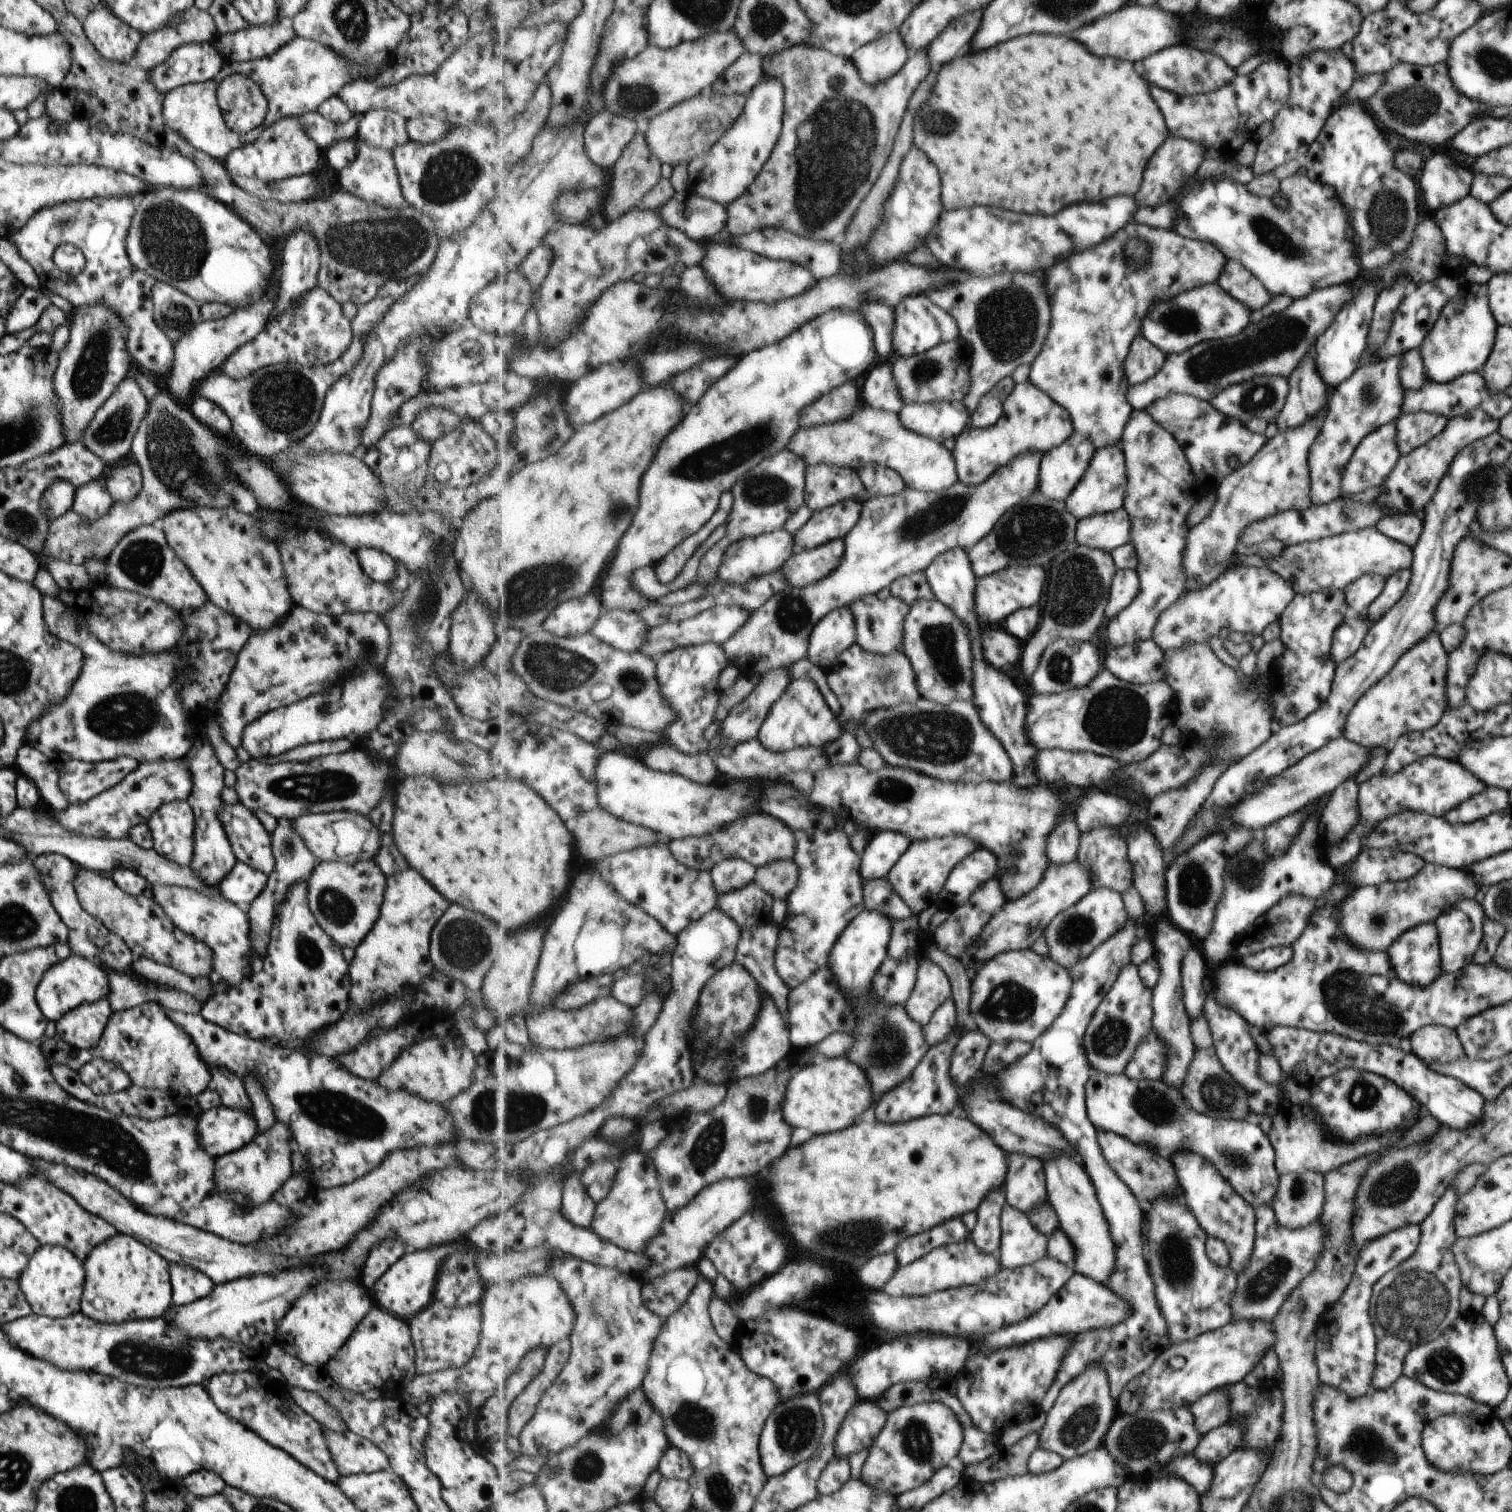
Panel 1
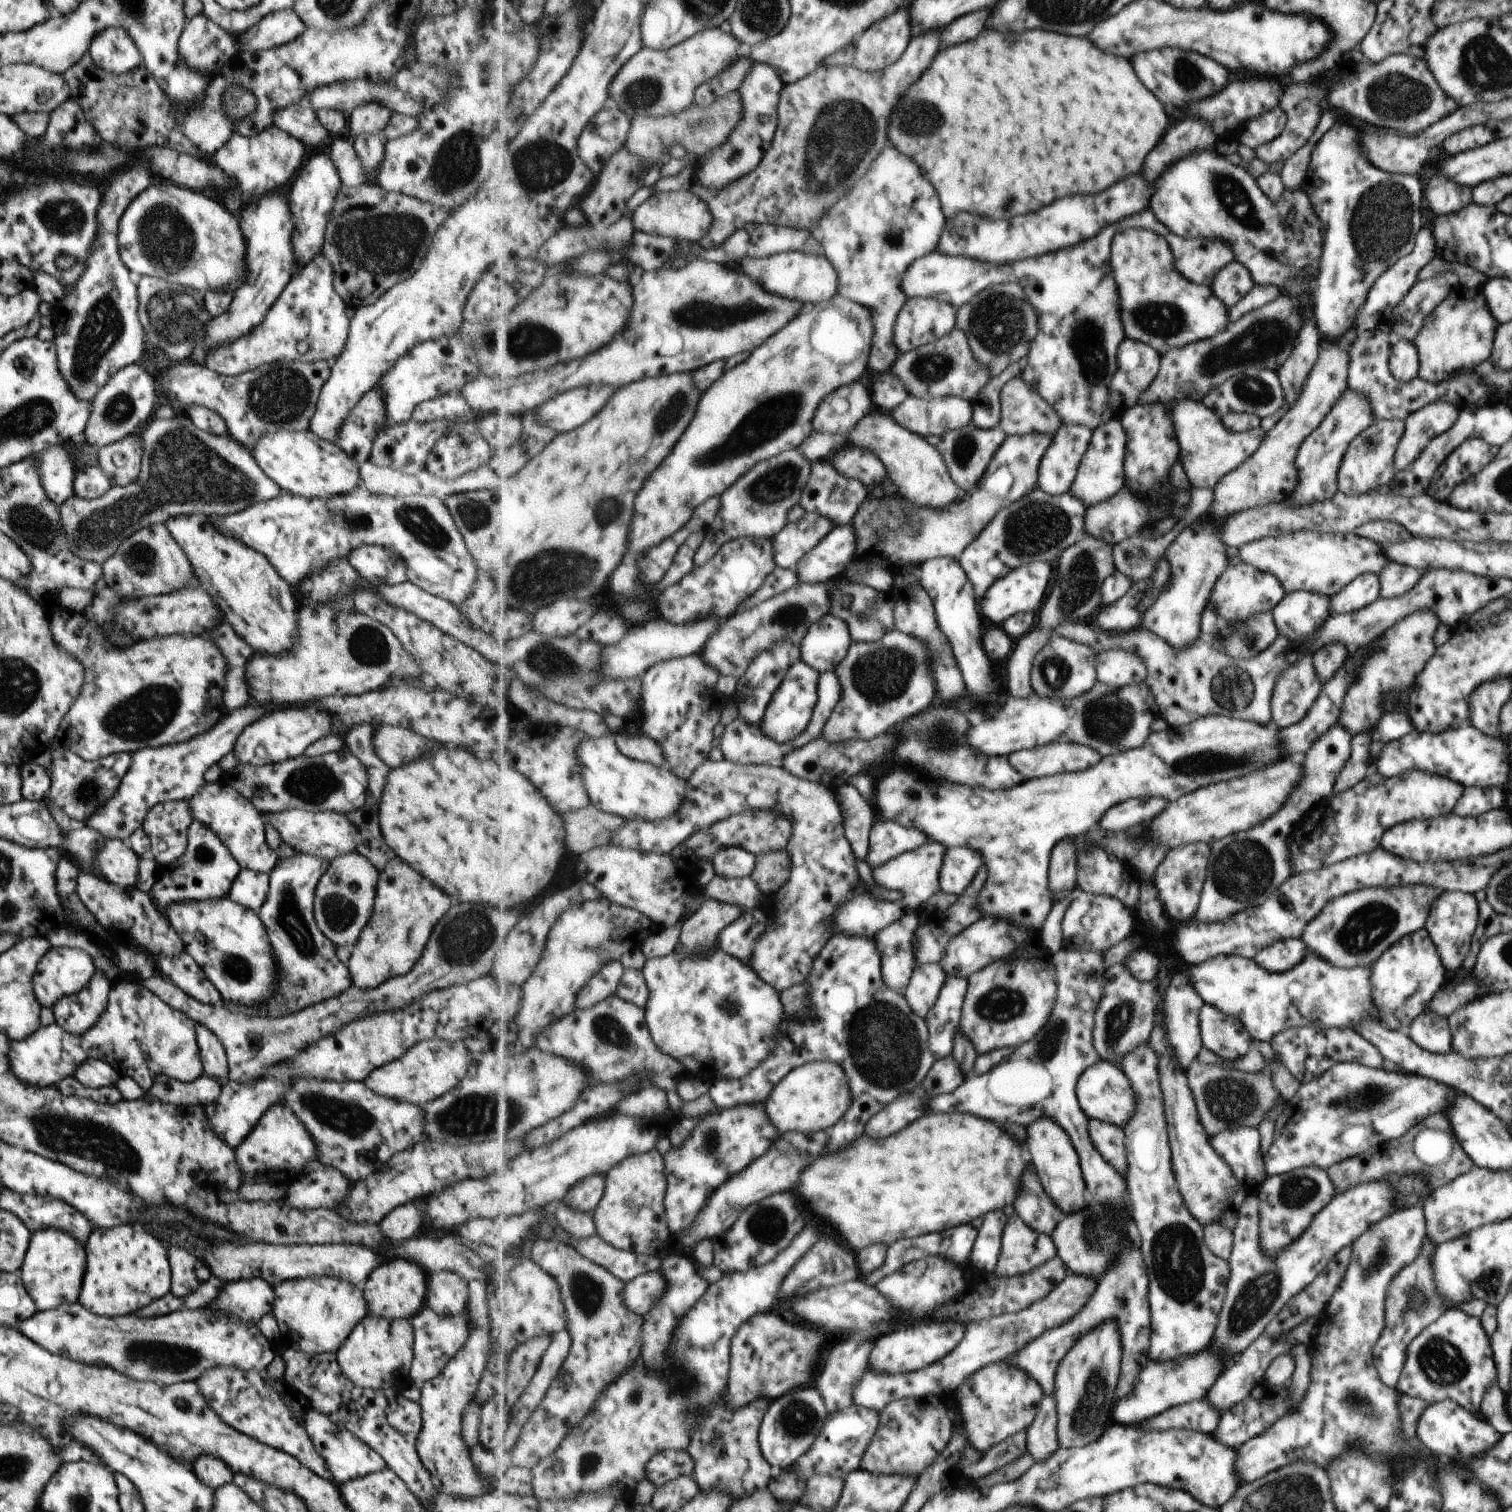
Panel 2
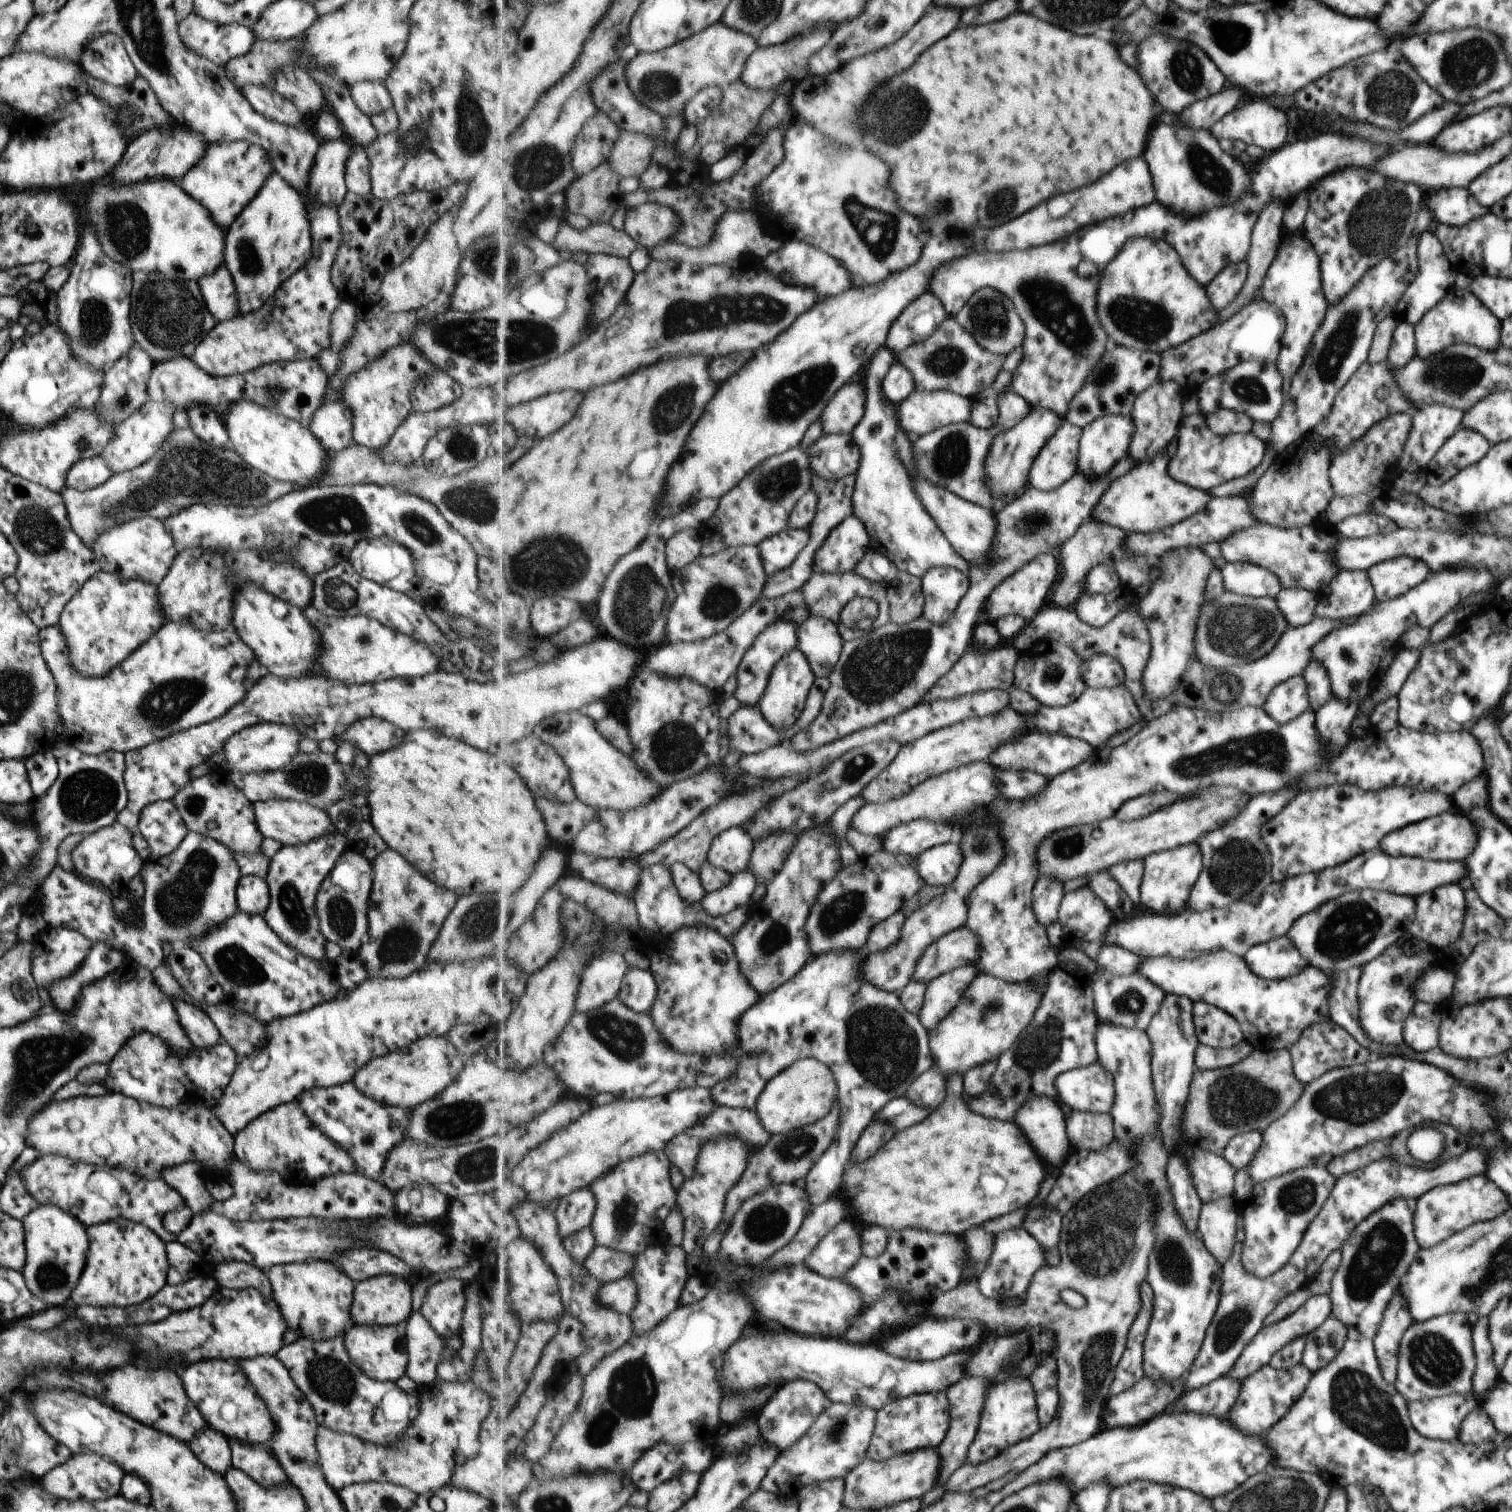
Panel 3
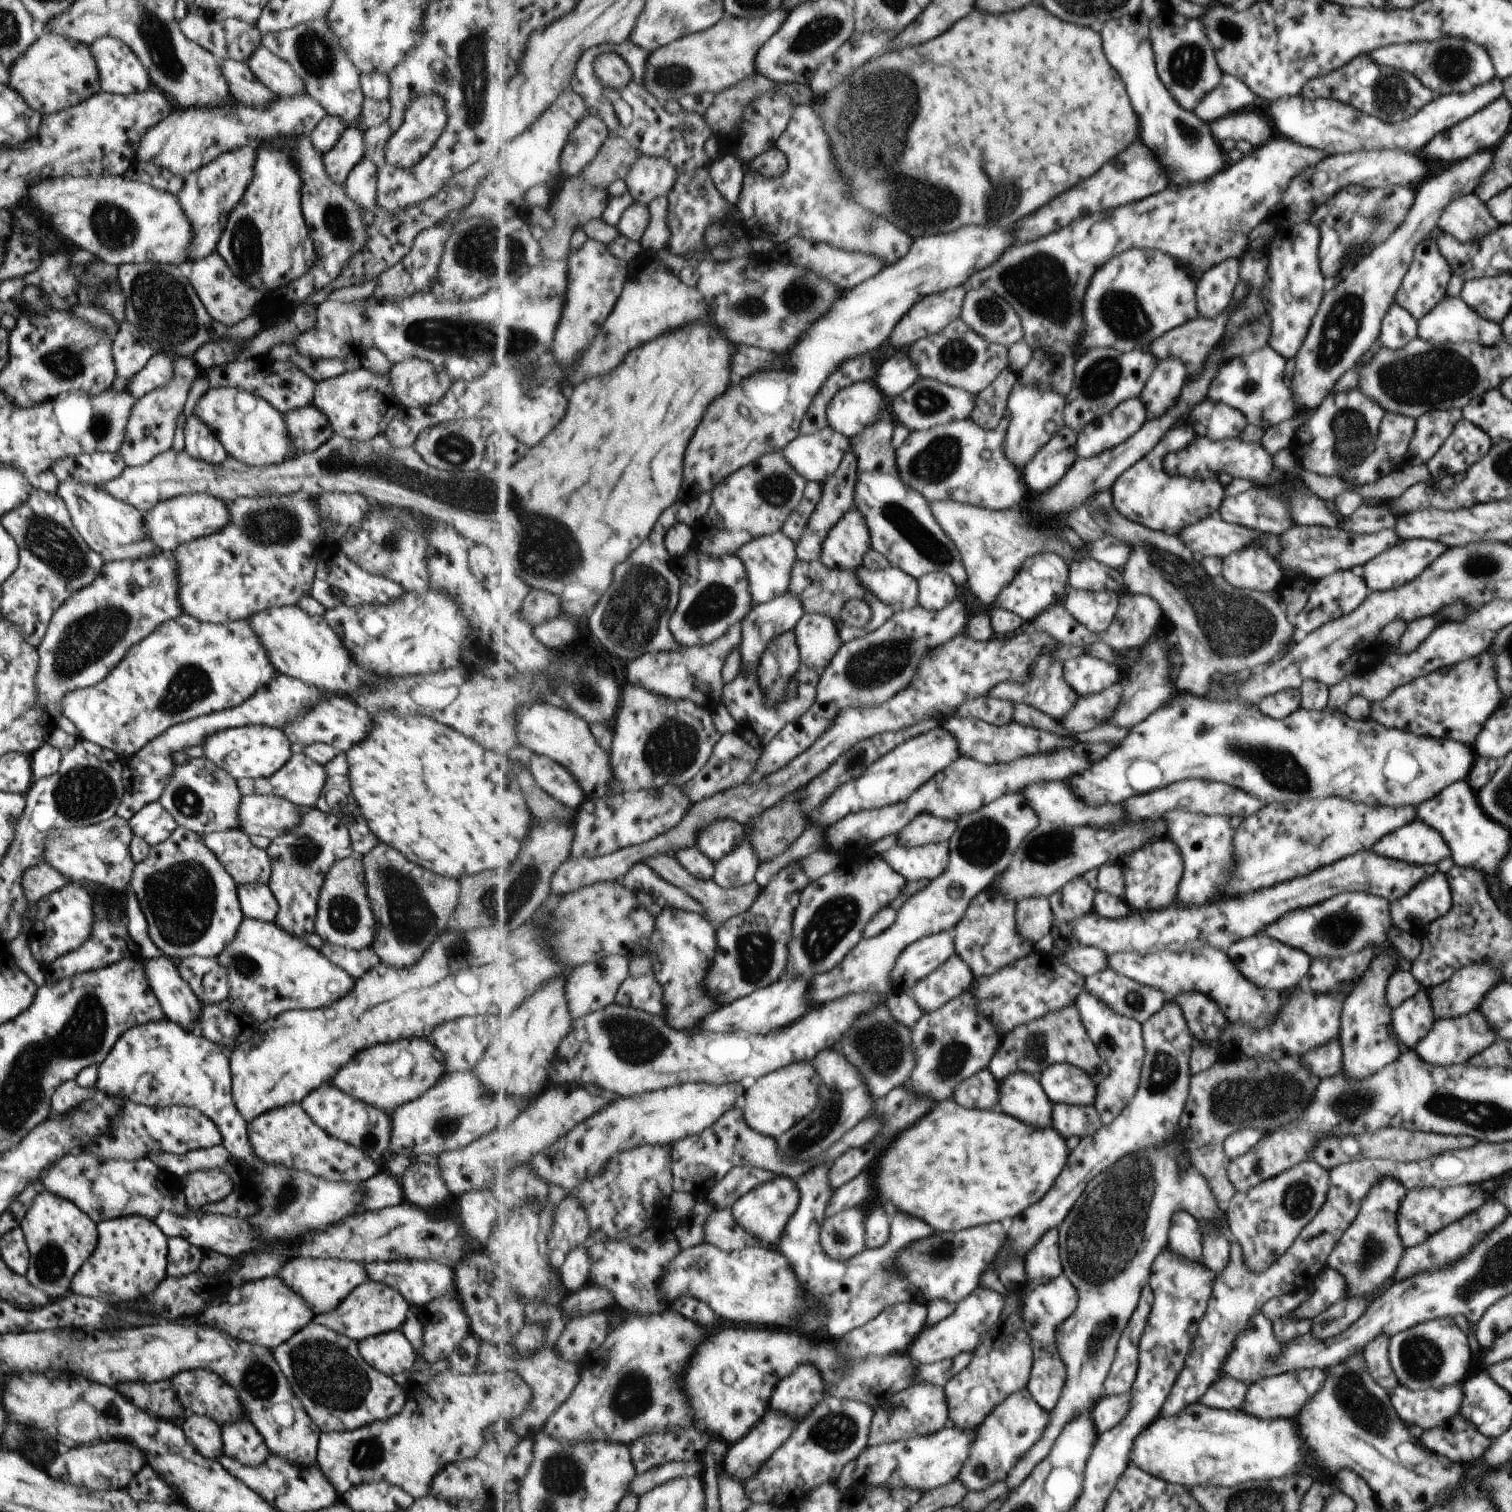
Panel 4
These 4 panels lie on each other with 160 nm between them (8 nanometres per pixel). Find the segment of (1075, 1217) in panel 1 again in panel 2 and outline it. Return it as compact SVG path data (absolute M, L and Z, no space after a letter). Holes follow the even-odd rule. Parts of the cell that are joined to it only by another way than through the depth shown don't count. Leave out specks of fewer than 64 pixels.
M1041 1118L1039 1122L1029 1124L1029 1148L1031 1148L1031 1165L1040 1178L1044 1190L1056 1201L1065 1215L1075 1214L1087 1208L1085 1192L1087 1184L1081 1168L1080 1154L1077 1153L1071 1136L1065 1132L1061 1124L1051 1118Z

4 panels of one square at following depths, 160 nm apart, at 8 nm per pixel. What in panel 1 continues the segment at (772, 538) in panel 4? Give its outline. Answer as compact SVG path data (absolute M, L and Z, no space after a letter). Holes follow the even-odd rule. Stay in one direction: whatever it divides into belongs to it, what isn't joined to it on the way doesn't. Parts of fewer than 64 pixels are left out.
M865 500L841 501L824 511L814 511L811 520L795 535L794 554L828 542L845 539L860 522Z

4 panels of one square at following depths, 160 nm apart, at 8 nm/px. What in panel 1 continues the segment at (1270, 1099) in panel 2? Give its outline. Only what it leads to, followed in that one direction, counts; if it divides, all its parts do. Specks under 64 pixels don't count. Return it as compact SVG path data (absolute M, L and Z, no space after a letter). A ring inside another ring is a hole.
M1213 1045L1195 1049L1179 1091L1191 1108L1198 1113L1205 1113L1205 1116L1235 1120L1248 1119L1251 1116L1244 1088L1223 1070Z

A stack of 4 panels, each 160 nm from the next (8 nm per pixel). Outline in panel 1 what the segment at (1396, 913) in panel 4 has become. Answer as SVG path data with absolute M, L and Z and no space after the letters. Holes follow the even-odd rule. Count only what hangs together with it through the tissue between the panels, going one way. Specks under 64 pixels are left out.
M1474 899L1460 900L1459 903L1452 904L1437 916L1435 925L1438 936L1440 967L1443 974L1457 974L1471 963L1471 960L1475 958L1477 947L1483 942L1484 923L1483 906L1479 905Z

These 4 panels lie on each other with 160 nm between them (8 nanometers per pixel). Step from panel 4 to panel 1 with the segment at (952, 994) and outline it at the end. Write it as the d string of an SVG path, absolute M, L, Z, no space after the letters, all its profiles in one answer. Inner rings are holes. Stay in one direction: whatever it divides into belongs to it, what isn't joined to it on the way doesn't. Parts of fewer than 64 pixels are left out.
M953 999L943 1003L929 1024L923 1027L925 1040L930 1047L945 1042L955 1031L957 1024L957 1006Z

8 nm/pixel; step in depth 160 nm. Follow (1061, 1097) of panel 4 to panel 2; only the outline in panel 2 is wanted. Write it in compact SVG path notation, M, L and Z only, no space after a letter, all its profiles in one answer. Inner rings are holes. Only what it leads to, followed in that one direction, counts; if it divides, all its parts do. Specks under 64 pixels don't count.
M1100 1059L1092 1068L1083 1072L1083 1076L1077 1082L1077 1098L1088 1119L1101 1120L1117 1126L1125 1127L1137 1110L1137 1098L1131 1080L1117 1063L1109 1060Z

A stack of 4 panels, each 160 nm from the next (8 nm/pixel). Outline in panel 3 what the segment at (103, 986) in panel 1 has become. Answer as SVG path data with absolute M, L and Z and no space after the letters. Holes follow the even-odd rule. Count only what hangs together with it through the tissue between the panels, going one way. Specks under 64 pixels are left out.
M47 926L32 946L30 973L35 984L47 990L51 983L68 977L79 968L90 948L90 942L80 932L67 927Z

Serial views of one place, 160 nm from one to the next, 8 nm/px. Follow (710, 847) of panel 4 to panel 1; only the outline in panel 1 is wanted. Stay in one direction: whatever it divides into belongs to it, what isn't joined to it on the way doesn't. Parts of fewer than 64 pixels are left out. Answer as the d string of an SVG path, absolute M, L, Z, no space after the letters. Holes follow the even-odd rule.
M740 858L721 860L715 864L713 870L709 871L718 898L732 890L747 887L755 880L757 869L754 864Z

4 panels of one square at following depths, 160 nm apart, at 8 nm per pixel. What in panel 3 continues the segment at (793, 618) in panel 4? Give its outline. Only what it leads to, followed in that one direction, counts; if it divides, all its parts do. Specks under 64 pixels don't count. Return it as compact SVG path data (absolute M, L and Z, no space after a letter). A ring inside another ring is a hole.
M786 618L780 619L777 623L773 623L767 631L763 632L756 640L756 643L748 650L748 654L744 656L744 660L736 674L738 676L738 687L735 697L741 705L760 706L760 702L764 699L768 690L776 664L798 648L797 626L797 623L788 621Z

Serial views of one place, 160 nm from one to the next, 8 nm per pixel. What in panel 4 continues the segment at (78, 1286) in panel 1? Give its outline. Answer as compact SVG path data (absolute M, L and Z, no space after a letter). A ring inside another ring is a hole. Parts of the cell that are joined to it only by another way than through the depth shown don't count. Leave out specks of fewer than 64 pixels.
M39 1189L19 1226L29 1253L29 1264L24 1274L27 1282L44 1292L49 1300L63 1298L72 1276L95 1248L95 1225L68 1200Z

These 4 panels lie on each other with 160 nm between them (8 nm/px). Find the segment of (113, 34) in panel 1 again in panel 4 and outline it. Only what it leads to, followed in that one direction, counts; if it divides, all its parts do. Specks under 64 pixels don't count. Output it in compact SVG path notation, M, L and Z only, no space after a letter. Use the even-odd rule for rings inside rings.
M99 37L88 45L88 49L97 69L101 91L128 95L152 86L143 65L119 39Z

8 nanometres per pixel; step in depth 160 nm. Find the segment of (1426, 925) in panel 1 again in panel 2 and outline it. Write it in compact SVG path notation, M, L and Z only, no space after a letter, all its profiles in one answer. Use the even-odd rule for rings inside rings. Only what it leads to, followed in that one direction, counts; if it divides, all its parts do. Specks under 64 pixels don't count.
M1424 928L1411 935L1402 936L1376 963L1369 966L1369 970L1371 970L1369 974L1371 1002L1379 1010L1377 1019L1385 1028L1393 1031L1401 1027L1409 1027L1445 983L1443 976L1446 971Z

